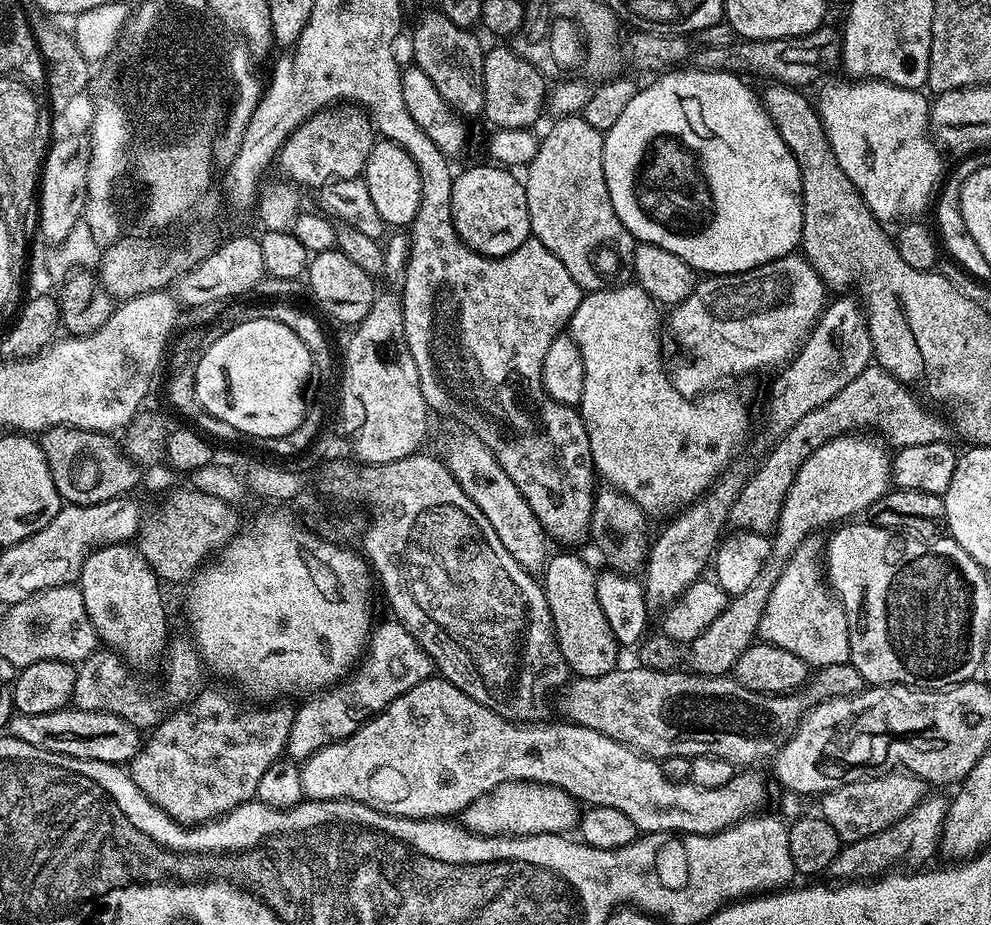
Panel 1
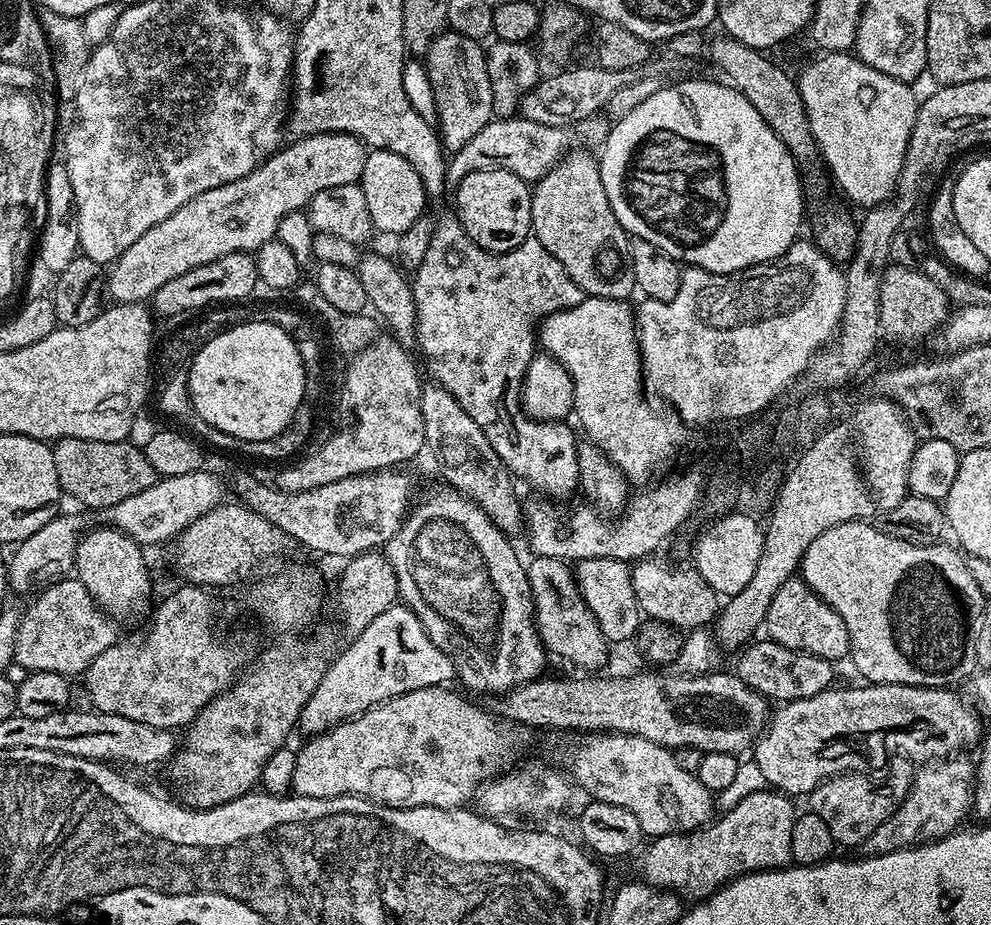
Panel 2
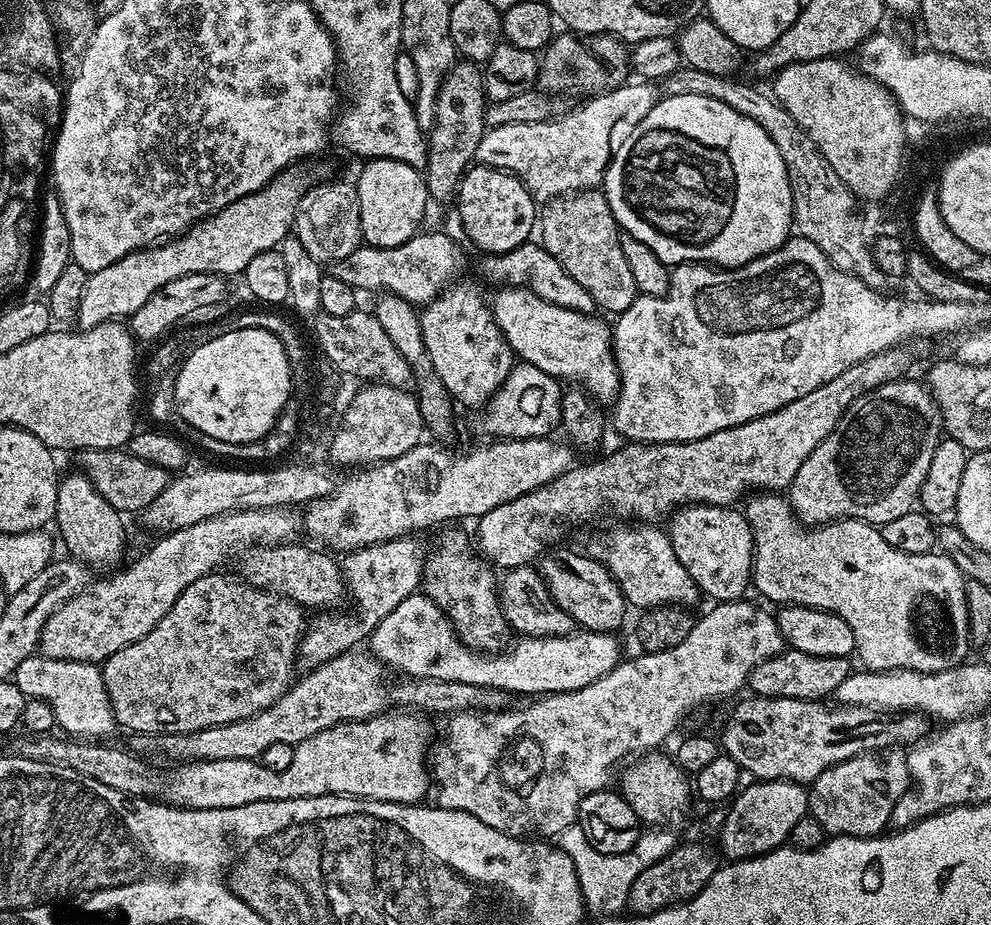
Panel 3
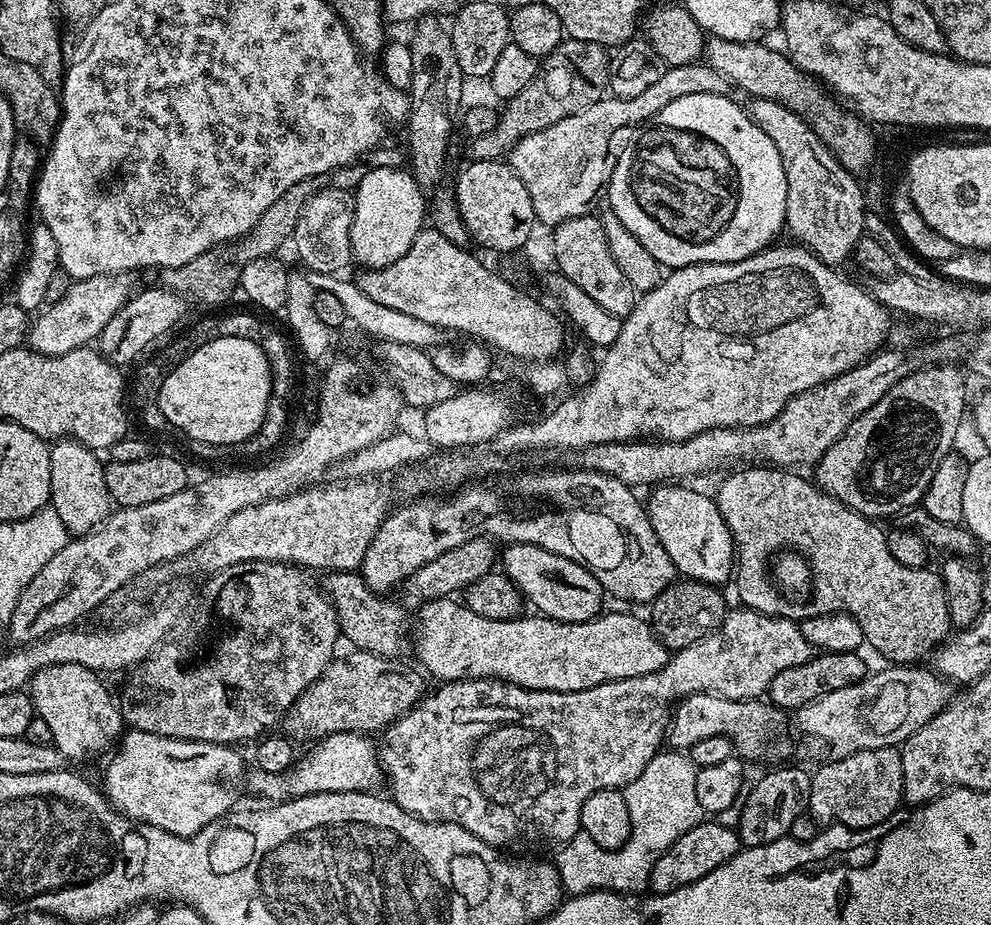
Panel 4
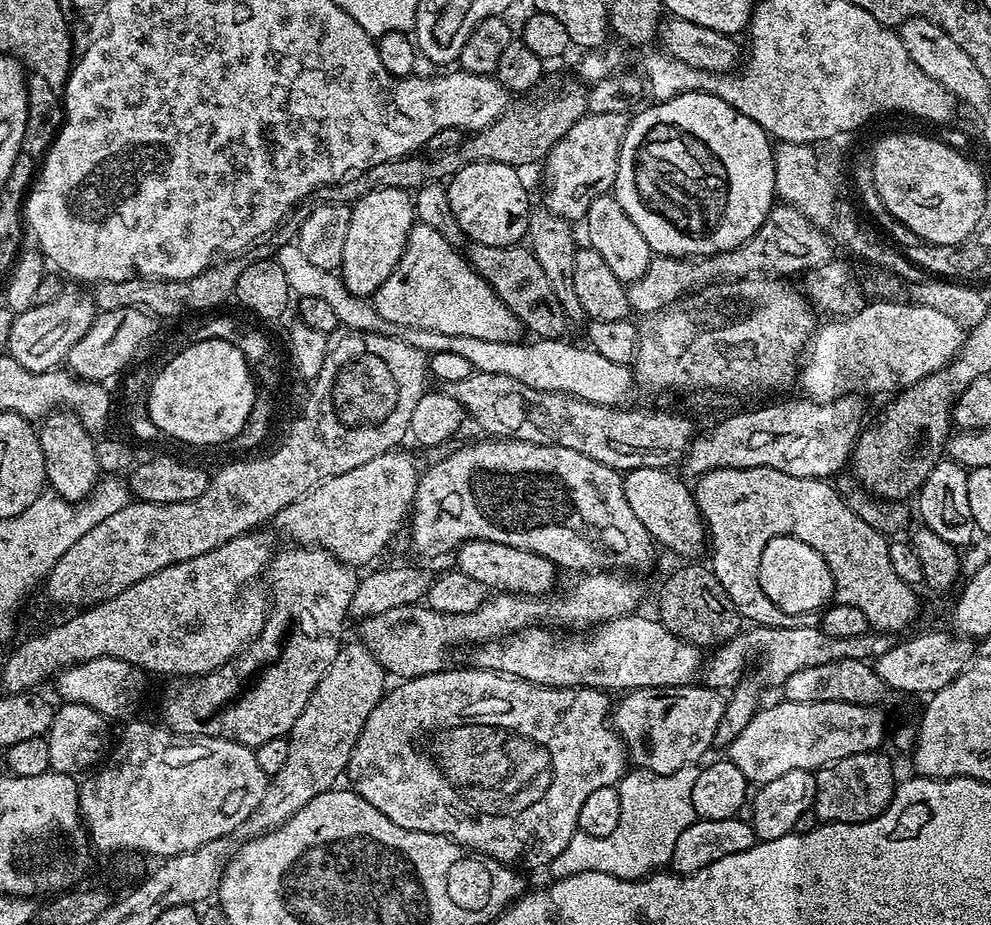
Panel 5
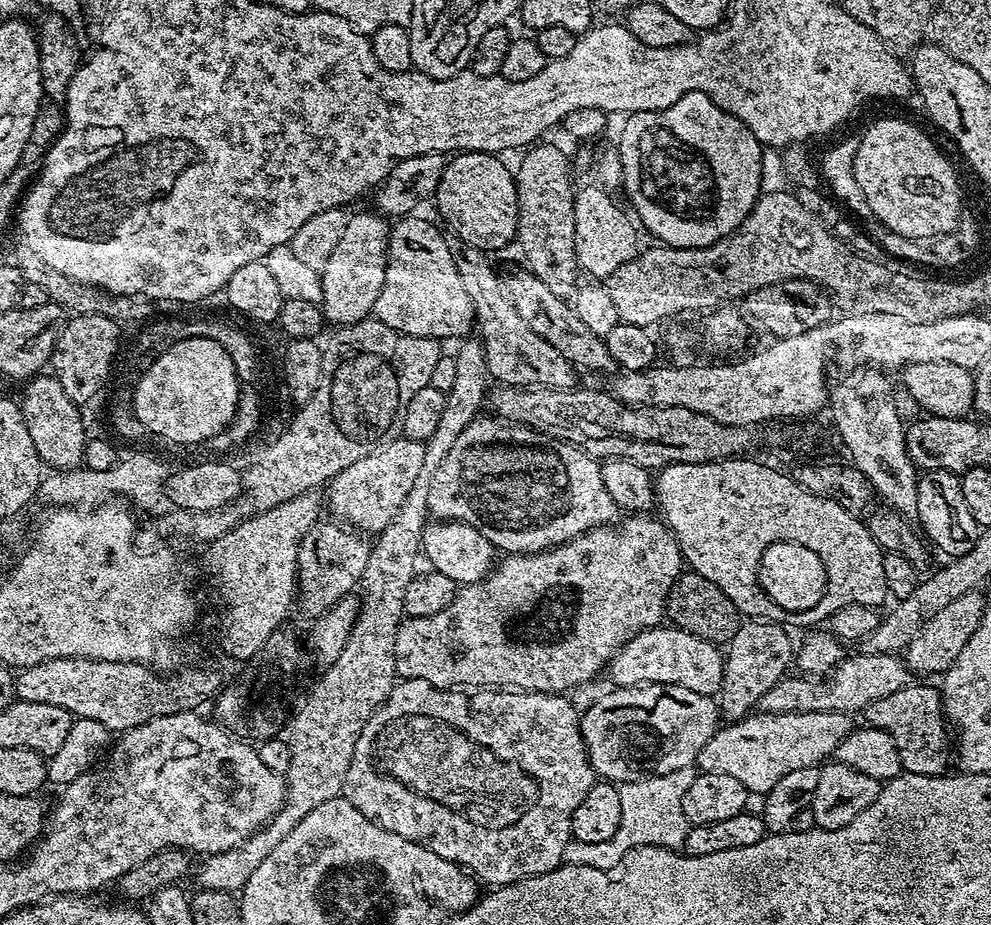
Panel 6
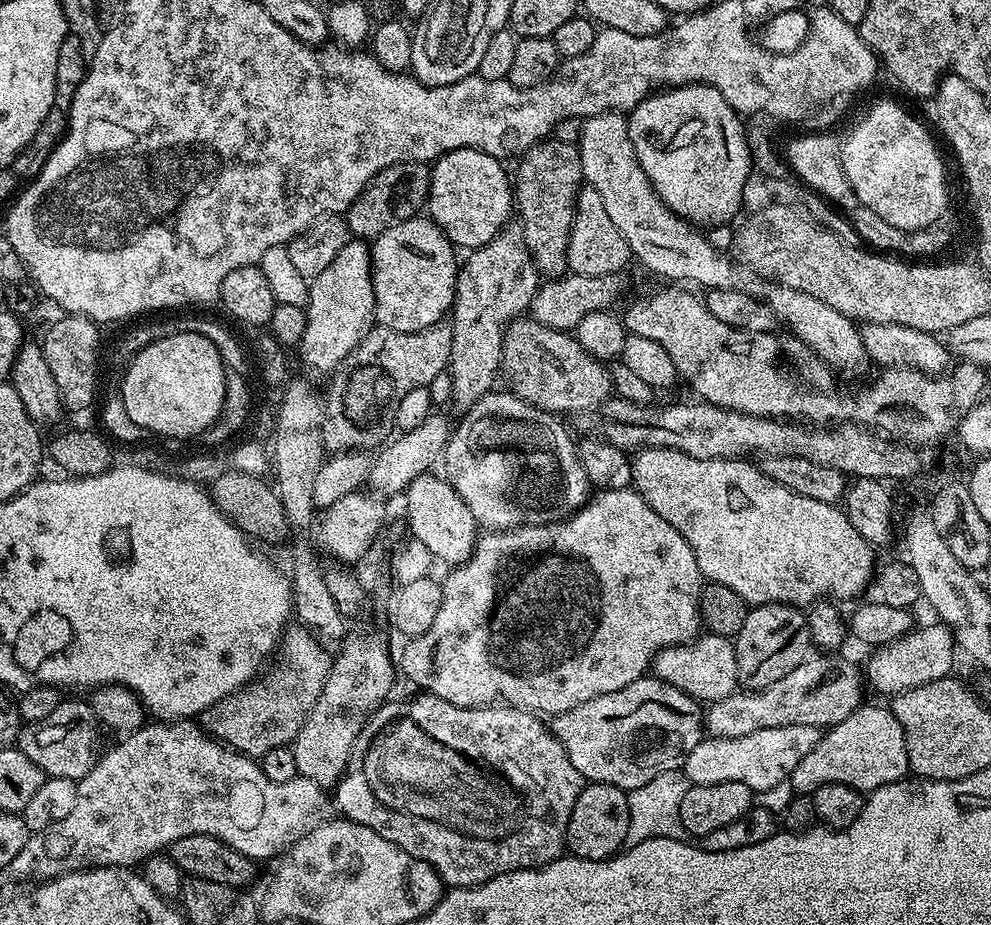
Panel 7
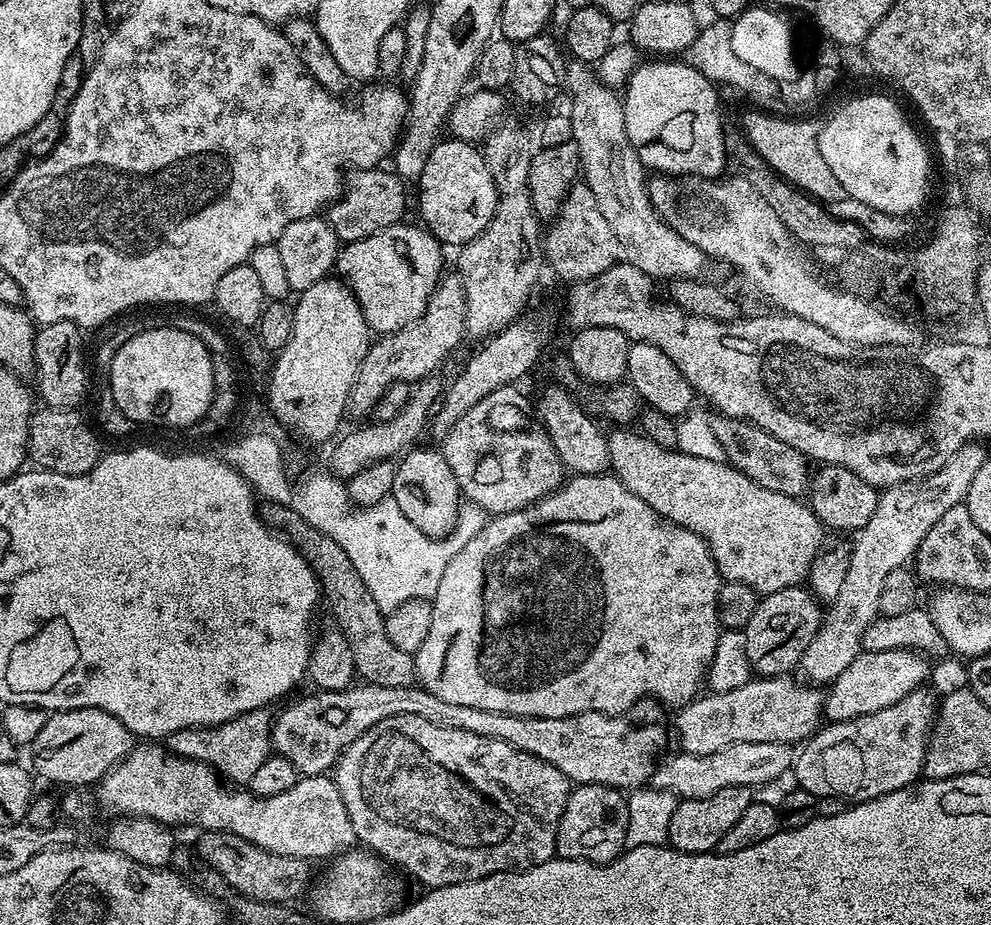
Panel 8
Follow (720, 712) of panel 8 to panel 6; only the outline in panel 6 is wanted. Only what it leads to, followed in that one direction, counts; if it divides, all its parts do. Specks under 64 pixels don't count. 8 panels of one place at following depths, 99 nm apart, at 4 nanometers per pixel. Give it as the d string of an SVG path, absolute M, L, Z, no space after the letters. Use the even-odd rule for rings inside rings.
M855 654L849 655L837 664L827 675L811 674L785 675L779 680L758 705L762 712L847 712L859 713L868 704L894 690L902 690L910 682L910 669L896 654Z

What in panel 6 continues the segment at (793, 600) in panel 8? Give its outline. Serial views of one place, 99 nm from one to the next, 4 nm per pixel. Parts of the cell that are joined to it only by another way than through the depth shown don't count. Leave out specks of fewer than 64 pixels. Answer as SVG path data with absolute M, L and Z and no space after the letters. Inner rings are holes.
M747 621L743 623L737 634L729 641L724 660L724 674L722 686L718 693L718 711L725 721L735 722L746 716L753 715L754 709L759 705L769 690L784 679L788 664L791 665L794 656L794 640L789 637L789 631L783 625L772 624L768 621Z

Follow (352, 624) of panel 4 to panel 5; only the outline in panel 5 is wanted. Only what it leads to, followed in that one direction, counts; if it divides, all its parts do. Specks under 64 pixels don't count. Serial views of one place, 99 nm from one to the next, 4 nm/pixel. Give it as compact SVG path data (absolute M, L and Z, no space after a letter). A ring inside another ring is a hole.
M597 570L595 572L589 572L587 574L580 574L575 577L577 580L574 581L573 584L570 585L569 588L561 594L561 596L554 596L555 594L521 596L515 592L501 592L499 594L493 595L493 600L492 597L485 599L484 604L482 606L478 606L478 610L470 610L468 614L442 614L441 612L435 612L434 609L425 606L423 603L394 606L394 610L386 610L382 614L367 616L364 620L359 621L358 628L360 628L361 636L359 636L359 639L362 641L363 645L368 648L368 651L370 652L370 654L373 655L374 659L376 659L378 663L381 664L381 666L385 670L385 673L387 673L389 677L400 676L396 678L413 680L415 676L428 676L432 673L445 671L447 664L444 663L446 663L448 660L448 651L450 651L451 648L459 642L459 640L476 640L475 642L483 642L486 640L499 640L501 636L509 636L511 632L520 632L524 628L527 628L529 626L560 626L556 624L562 624L564 627L566 627L563 629L566 630L586 630L589 629L591 626L605 624L607 620L613 620L614 618L618 618L619 616L627 616L629 614L635 613L637 609L639 609L636 607L639 606L640 599L642 599L644 596L644 588L632 576L635 575L625 574L623 571L620 570Z

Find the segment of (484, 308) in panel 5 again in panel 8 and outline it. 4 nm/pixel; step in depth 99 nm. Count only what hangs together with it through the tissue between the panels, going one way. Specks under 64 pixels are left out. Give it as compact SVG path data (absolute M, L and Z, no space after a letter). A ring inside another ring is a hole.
M408 223L395 224L370 238L349 240L341 247L340 256L336 259L335 271L339 279L352 289L356 301L362 306L369 329L376 334L397 332L410 326L410 322L422 318L422 314L428 308L430 298L436 292L437 284L440 283L440 277L445 271L445 249L440 241L427 228L423 226L415 228L414 225Z

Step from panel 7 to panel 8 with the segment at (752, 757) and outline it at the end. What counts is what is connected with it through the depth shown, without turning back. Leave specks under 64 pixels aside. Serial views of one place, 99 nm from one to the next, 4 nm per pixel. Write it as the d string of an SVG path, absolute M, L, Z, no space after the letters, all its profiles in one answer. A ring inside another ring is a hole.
M738 742L718 750L714 754L695 756L681 751L680 756L672 756L655 765L650 781L653 789L672 792L677 798L693 800L706 798L726 786L757 786L776 780L794 764L794 752L789 745L778 742Z

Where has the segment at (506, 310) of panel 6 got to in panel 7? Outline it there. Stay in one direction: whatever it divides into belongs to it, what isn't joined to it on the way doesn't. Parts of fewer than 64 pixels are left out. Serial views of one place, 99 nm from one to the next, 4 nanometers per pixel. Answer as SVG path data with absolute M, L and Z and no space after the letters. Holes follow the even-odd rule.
M528 316L517 317L505 328L501 371L508 378L510 382L508 386L513 395L523 398L535 408L543 408L544 411L553 414L591 412L599 408L614 392L611 371L596 357L590 356L576 341L575 335L560 332L556 328L548 328Z

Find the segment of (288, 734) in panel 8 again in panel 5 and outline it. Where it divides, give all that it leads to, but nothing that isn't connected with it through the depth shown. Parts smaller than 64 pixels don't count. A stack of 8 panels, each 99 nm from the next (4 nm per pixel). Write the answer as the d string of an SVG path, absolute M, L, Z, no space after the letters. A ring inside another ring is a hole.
M689 682L673 688L633 688L625 691L621 695L624 697L617 704L615 701L610 712L610 723L624 743L627 759L635 767L656 774L672 775L680 767L687 764L699 765L705 759L704 751L713 747L712 739L718 730L718 722L722 722L725 697L715 688L697 684Z

